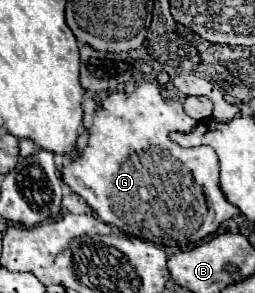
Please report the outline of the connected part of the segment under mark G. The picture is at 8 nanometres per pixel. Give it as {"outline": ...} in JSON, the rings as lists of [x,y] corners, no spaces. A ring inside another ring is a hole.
{"outline":[[[154,82],[140,84],[130,96],[120,92],[108,94],[88,130],[88,146],[66,166],[64,180],[74,192],[86,198],[100,220],[118,226],[126,234],[170,248],[186,248],[196,244],[208,234],[214,234],[224,220],[236,214],[236,208],[226,200],[218,184],[216,152],[208,146],[180,148],[168,138],[170,132],[190,132],[196,124],[198,120],[186,116],[180,102],[162,100],[160,88]]]}

